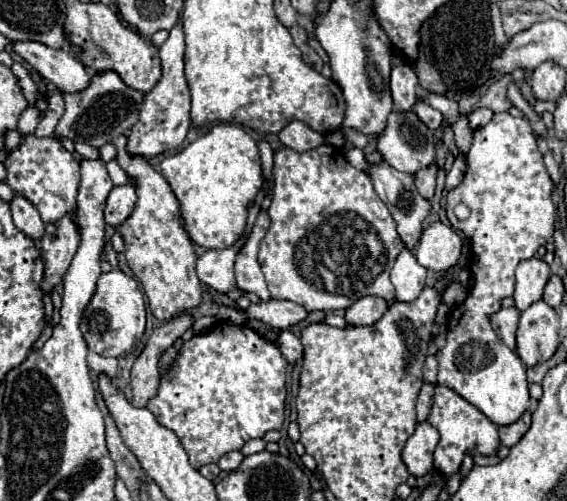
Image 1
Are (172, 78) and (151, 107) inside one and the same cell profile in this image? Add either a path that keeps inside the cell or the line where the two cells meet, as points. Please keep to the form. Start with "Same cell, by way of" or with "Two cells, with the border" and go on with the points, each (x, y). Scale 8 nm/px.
Same cell, by way of (148, 103)

